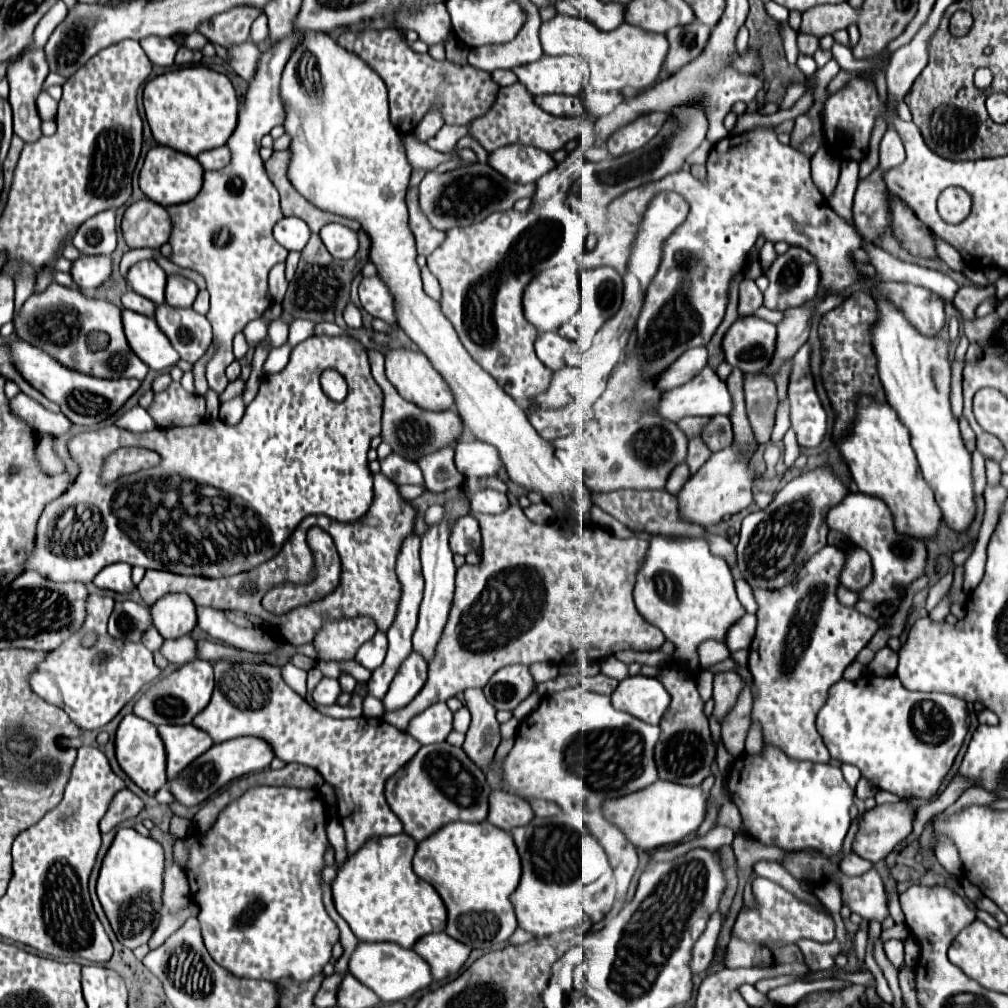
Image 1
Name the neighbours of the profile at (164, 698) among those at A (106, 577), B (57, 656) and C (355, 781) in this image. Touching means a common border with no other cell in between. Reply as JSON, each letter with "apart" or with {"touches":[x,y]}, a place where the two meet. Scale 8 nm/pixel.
{"A":"apart","B":{"touches":[151,683]},"C":{"touches":[211,693]}}

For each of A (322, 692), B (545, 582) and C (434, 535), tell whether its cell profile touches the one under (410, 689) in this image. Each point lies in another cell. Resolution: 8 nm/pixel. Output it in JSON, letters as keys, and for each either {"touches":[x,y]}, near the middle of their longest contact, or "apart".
{"A":"apart","B":{"touches":[414,696]},"C":{"touches":[420,655]}}

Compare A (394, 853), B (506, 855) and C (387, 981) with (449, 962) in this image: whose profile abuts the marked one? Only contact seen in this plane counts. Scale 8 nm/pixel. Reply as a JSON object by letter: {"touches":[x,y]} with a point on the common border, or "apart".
{"A":{"touches":[425,935]},"B":{"touches":[458,940]},"C":{"touches":[426,961]}}

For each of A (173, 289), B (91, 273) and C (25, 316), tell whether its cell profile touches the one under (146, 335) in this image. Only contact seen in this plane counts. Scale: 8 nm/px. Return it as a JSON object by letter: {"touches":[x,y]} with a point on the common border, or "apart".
{"A":"apart","B":"apart","C":{"touches":[130,346]}}

